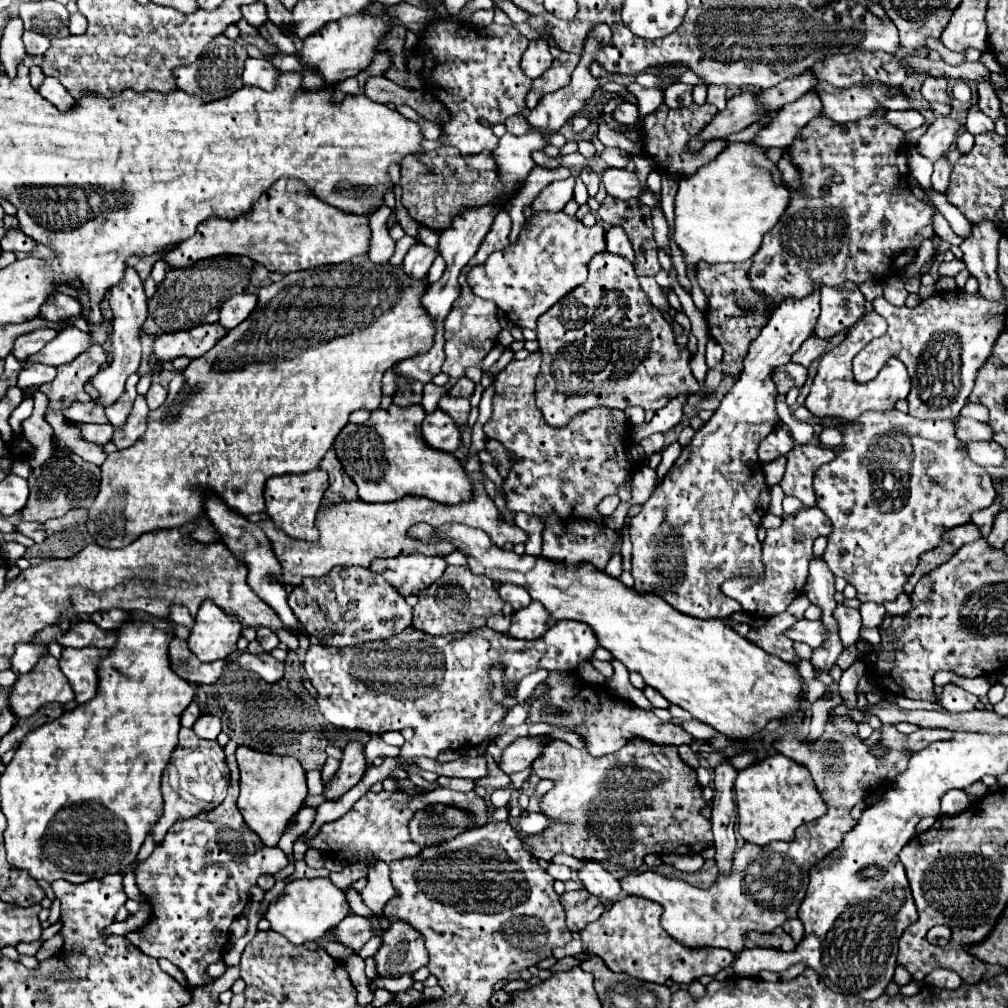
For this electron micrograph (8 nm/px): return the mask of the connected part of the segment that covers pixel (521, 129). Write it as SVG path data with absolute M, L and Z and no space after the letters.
M518 114L518 116L512 116L506 120L506 130L514 136L522 136L524 132L530 132L532 128L528 128L528 120L522 114Z

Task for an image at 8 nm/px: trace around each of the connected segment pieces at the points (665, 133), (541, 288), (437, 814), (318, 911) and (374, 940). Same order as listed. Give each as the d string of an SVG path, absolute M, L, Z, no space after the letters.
M660 104L656 112L648 114L642 120L642 126L638 130L632 130L630 126L620 126L618 132L626 134L626 132L636 132L642 144L642 154L652 160L654 168L658 172L668 172L672 178L690 178L692 174L696 174L696 170L704 164L708 164L714 156L718 156L724 146L726 146L726 138L720 140L710 140L708 144L704 144L704 148L700 152L688 152L688 142L698 136L706 126L708 120L712 120L712 116L716 114L712 104L690 104L686 108L668 108L666 104Z
M540 212L534 214L530 222L524 224L520 238L516 244L508 246L506 250L492 252L492 256L480 264L474 266L468 272L468 284L474 290L476 296L494 302L500 310L506 312L506 316L520 328L530 328L536 330L536 320L552 308L564 294L574 290L576 286L584 284L586 274L588 274L588 262L594 254L606 250L604 242L604 228L600 224L594 224L592 228L586 228L582 222L578 222L574 216L566 216L564 212Z
M434 806L426 812L418 812L410 820L410 836L420 846L436 846L452 840L470 824L472 822L462 810L452 806Z
M302 878L286 884L286 894L268 904L264 918L270 922L272 930L282 934L292 944L304 944L308 940L318 940L324 932L338 926L342 918L348 916L350 906L342 890L338 890L328 878Z
M373 936L361 950L358 952L354 951L355 954L359 955L361 958L366 959L367 957L373 957L377 952L379 946L382 943L382 936Z

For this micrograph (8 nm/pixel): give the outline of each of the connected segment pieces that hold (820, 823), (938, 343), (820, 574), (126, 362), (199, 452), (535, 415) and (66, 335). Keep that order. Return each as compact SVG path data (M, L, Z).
M884 724L880 732L882 738L876 746L888 750L884 756L870 754L872 746L866 746L864 740L858 738L858 734L848 736L838 732L830 738L818 738L816 742L808 742L806 738L798 738L794 734L774 740L772 746L780 754L788 756L794 762L800 762L804 768L810 770L816 790L828 804L828 812L820 820L800 826L792 842L772 842L766 846L746 842L734 854L732 874L718 876L716 884L710 890L700 890L684 880L666 878L652 870L640 874L626 872L626 876L620 880L622 890L626 894L644 896L658 902L664 908L664 930L672 938L680 940L684 946L718 946L730 950L732 954L738 954L744 946L742 936L748 930L772 932L786 918L796 916L808 888L810 868L824 860L832 850L836 850L842 838L856 826L856 820L850 816L854 804L864 802L864 798L872 794L872 786L876 788L878 782L888 782L892 780L892 776L904 772L914 752L919 752L936 740L952 738L950 730L944 728L918 728L912 734L902 734L896 730L894 724Z
M952 290L952 292L936 292L934 296L922 300L916 308L908 308L908 306L892 306L884 296L878 296L872 302L874 310L886 318L888 322L888 330L884 336L868 342L854 358L854 378L858 382L868 382L872 380L872 376L876 376L880 372L880 364L884 364L888 360L888 356L896 356L900 358L906 368L908 374L912 378L912 390L908 394L908 414L920 418L920 420L948 420L948 418L956 418L962 410L962 406L966 404L968 394L974 388L974 380L976 380L976 372L980 368L980 364L984 364L984 360L988 360L988 356L992 354L992 344L996 342L998 334L1004 328L1004 312L1006 312L1006 302L988 302L984 300L980 294L964 294L962 290Z
M812 556L810 560L810 576L808 576L808 582L806 582L806 596L822 606L822 622L832 626L830 630L838 630L834 618L832 618L832 612L836 608L836 602L834 602L834 576L832 572L828 572L828 564L824 560L824 556Z
M114 286L110 288L110 296L108 302L112 306L114 312L114 324L112 324L112 362L106 370L98 372L96 376L92 376L92 380L88 380L96 390L98 390L98 398L94 400L94 404L108 408L112 406L124 392L124 384L126 378L134 372L138 372L138 364L140 364L140 340L138 340L138 332L146 320L146 294L144 290L134 290L134 292L126 292L122 286Z
M364 260L360 264L344 262L344 264L324 266L324 268L292 272L284 280L264 286L258 292L258 306L242 324L232 328L210 352L206 352L200 358L194 358L186 370L176 372L176 376L170 380L166 402L158 410L150 412L148 428L144 432L144 436L140 436L140 440L134 446L108 454L106 462L102 464L100 492L88 510L88 522L86 522L86 528L88 528L90 536L94 538L94 542L98 546L106 546L106 548L124 548L132 540L136 540L144 530L172 528L172 526L184 526L184 524L192 522L192 524L196 524L196 528L190 536L196 542L214 544L216 540L222 540L222 536L216 532L214 524L208 520L208 516L204 512L204 504L206 504L208 496L220 498L230 510L238 512L240 516L264 512L264 482L270 476L304 474L308 470L318 468L318 462L330 450L336 434L346 426L348 416L360 408L376 410L380 406L382 374L386 370L390 370L396 362L416 356L420 352L426 352L432 346L434 326L432 326L432 320L426 314L426 310L420 306L420 296L424 294L424 288L426 288L424 282L406 278L400 266L398 268L394 268L390 264L378 266L378 264L372 264L370 260Z
M540 352L528 354L526 360L512 360L494 382L494 412L492 418L484 424L484 434L488 438L496 438L502 442L516 462L504 480L506 506L512 512L528 512L536 514L544 522L542 530L542 554L550 560L558 560L564 564L576 562L592 562L596 568L606 568L612 554L620 552L622 540L616 530L606 526L606 518L598 514L598 504L606 496L614 496L622 484L632 482L632 474L640 466L632 460L628 434L632 432L628 418L622 410L610 408L590 408L588 412L576 416L566 428L558 430L544 422L542 412L534 404L534 380L540 372Z
M72 326L72 328L62 330L56 340L48 342L28 362L42 362L42 364L50 364L50 366L68 364L78 354L86 352L90 348L90 344L92 344L92 334L84 332L84 330L78 330L76 326Z

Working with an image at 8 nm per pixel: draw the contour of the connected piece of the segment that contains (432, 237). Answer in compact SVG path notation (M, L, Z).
M420 226L420 232L418 232L418 242L422 242L424 246L428 248L438 248L438 236L440 232L432 230L432 228L426 228L426 226Z

